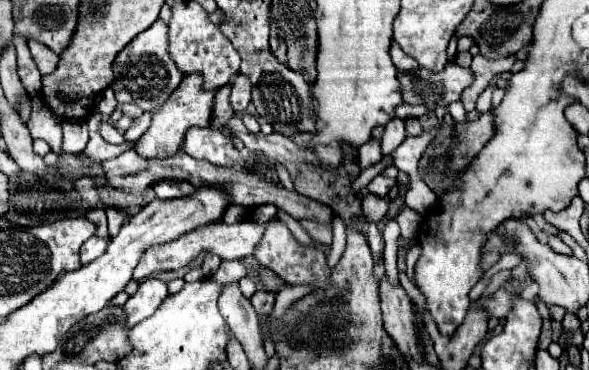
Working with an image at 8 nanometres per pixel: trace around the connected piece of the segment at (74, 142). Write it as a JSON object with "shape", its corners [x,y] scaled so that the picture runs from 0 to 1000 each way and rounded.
{"shape":[[[109,330],[105,416],[132,416],[146,400],[149,335],[146,330]]]}

